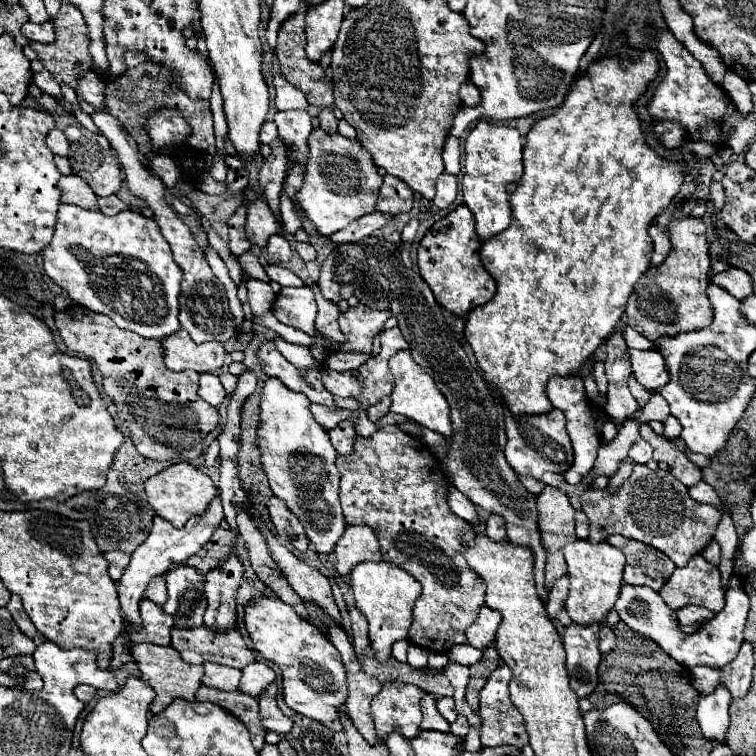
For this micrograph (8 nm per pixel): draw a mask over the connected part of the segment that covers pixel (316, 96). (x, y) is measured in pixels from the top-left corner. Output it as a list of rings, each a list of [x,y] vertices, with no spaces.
[[[300,9],[294,17],[286,19],[284,25],[280,27],[278,45],[276,45],[276,49],[274,49],[276,59],[278,59],[278,65],[280,65],[280,73],[282,73],[282,77],[284,77],[288,83],[300,87],[300,91],[306,95],[306,101],[308,101],[310,105],[332,105],[332,103],[334,103],[332,83],[326,79],[324,69],[322,69],[318,63],[308,61],[308,57],[306,57],[306,53],[304,53],[304,47],[306,47],[304,17],[306,17],[306,11]]]

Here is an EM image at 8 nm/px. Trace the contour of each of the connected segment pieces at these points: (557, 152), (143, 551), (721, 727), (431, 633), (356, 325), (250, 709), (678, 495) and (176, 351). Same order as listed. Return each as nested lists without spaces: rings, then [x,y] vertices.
[[[644,51],[642,57],[636,59],[636,61],[622,61],[618,57],[600,59],[588,71],[584,71],[584,75],[580,75],[576,79],[576,83],[572,85],[572,91],[568,93],[564,105],[554,115],[538,119],[534,123],[534,127],[530,129],[530,133],[526,135],[524,175],[522,175],[522,179],[518,183],[510,183],[506,187],[510,203],[512,203],[512,223],[502,233],[498,233],[498,235],[490,237],[488,241],[484,241],[482,249],[480,249],[482,265],[492,275],[492,279],[496,281],[498,289],[496,289],[496,295],[486,305],[480,305],[480,307],[470,311],[470,315],[466,317],[466,325],[464,325],[464,339],[472,347],[476,363],[478,363],[480,371],[484,373],[486,383],[494,391],[500,391],[502,401],[506,403],[506,407],[510,409],[510,413],[514,417],[544,415],[544,413],[548,413],[552,409],[552,403],[546,397],[548,379],[552,375],[568,377],[574,371],[582,369],[582,365],[594,355],[594,351],[614,333],[614,327],[620,321],[620,317],[622,317],[622,313],[626,309],[628,297],[630,297],[630,293],[634,289],[634,283],[650,267],[652,239],[648,235],[648,227],[654,221],[654,217],[660,215],[668,207],[672,197],[680,191],[680,185],[682,185],[682,179],[684,179],[682,165],[676,165],[676,163],[660,159],[644,143],[644,133],[642,133],[642,127],[640,127],[640,119],[638,119],[638,115],[636,115],[634,107],[632,107],[632,103],[646,91],[646,85],[656,77],[656,73],[658,73],[658,59],[654,57],[652,51]]]
[[[216,497],[216,501],[210,503],[210,507],[206,509],[204,513],[204,519],[200,521],[190,521],[186,527],[184,527],[184,533],[182,529],[176,529],[172,523],[164,521],[162,517],[154,517],[154,527],[148,535],[148,539],[132,553],[132,559],[130,559],[130,565],[126,567],[122,579],[120,579],[120,589],[118,589],[118,597],[120,597],[120,607],[122,607],[122,613],[126,617],[128,623],[132,625],[140,625],[140,613],[138,613],[138,603],[140,599],[144,597],[144,591],[150,583],[152,577],[158,577],[158,575],[164,575],[166,571],[170,571],[172,567],[184,563],[188,557],[192,557],[210,537],[212,533],[218,529],[220,521],[224,519],[222,515],[222,503],[220,499]]]
[[[716,691],[716,695],[708,695],[700,699],[696,719],[704,739],[714,743],[726,743],[726,733],[730,725],[728,705],[730,705],[730,695],[726,691],[720,693]]]
[[[394,425],[392,429],[378,429],[370,437],[356,437],[354,451],[336,459],[340,471],[340,503],[346,525],[368,525],[374,529],[382,559],[398,565],[408,571],[420,585],[422,595],[414,605],[414,621],[408,631],[408,641],[420,645],[432,653],[446,653],[458,643],[466,643],[464,631],[478,617],[480,607],[484,605],[484,581],[478,573],[472,573],[472,567],[466,565],[462,551],[472,545],[476,533],[474,527],[452,513],[448,505],[448,481],[442,469],[442,463],[420,437],[404,433]]]
[[[356,305],[356,307],[350,307],[348,311],[340,313],[340,317],[338,317],[340,331],[344,335],[348,335],[348,341],[340,343],[338,351],[370,353],[374,337],[384,331],[384,321],[390,315],[392,315],[390,311],[376,311],[366,305]]]
[[[200,687],[196,691],[196,701],[210,701],[220,705],[222,709],[226,709],[228,713],[232,713],[234,717],[238,717],[246,729],[250,731],[252,737],[252,745],[260,751],[264,747],[264,735],[266,731],[260,725],[260,715],[258,715],[258,701],[242,691],[220,691],[220,689],[210,689],[210,687]]]
[[[636,465],[630,479],[616,495],[608,495],[602,489],[586,489],[580,503],[590,519],[590,543],[602,543],[612,535],[624,535],[660,549],[676,563],[676,567],[684,567],[692,555],[702,553],[712,541],[714,529],[720,521],[720,511],[714,505],[694,501],[688,495],[688,487],[672,477],[670,471],[652,471],[646,465]]]
[[[184,329],[172,333],[172,337],[164,337],[160,341],[164,345],[164,365],[172,371],[192,369],[198,373],[214,373],[224,365],[224,347],[218,341],[210,343],[194,343]]]

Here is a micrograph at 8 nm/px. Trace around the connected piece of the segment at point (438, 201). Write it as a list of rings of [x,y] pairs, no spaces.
[[[443,172],[437,179],[436,197],[434,197],[434,205],[438,209],[446,209],[457,195],[457,180],[456,177]]]

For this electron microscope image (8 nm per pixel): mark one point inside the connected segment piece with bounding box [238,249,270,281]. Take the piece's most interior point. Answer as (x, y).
(249, 261)

